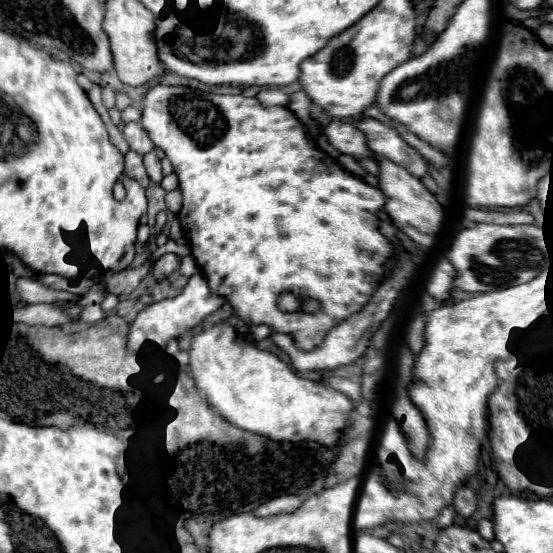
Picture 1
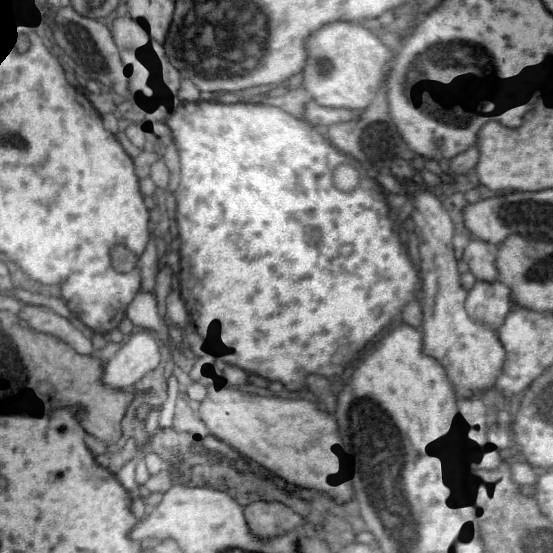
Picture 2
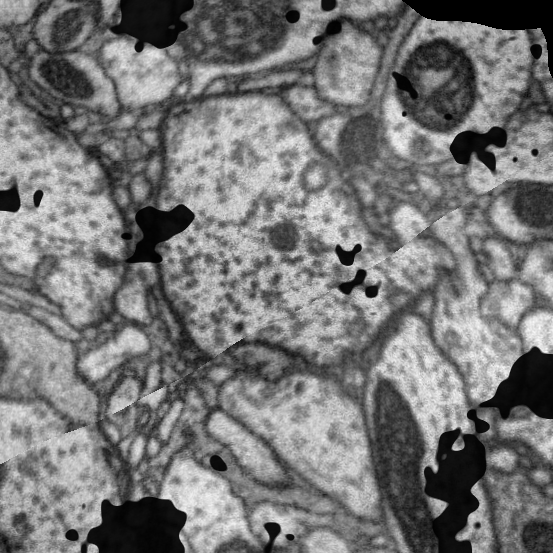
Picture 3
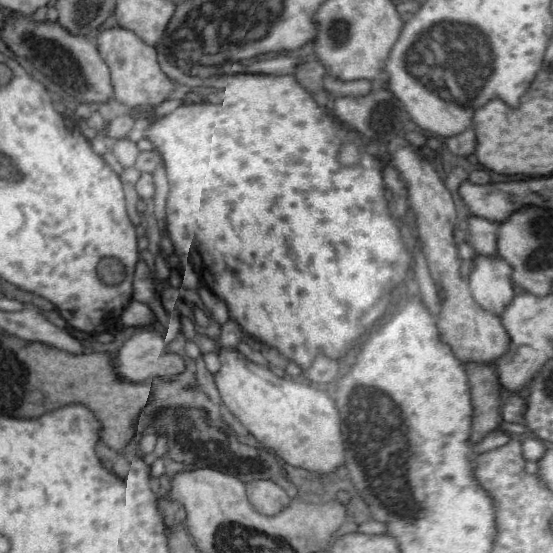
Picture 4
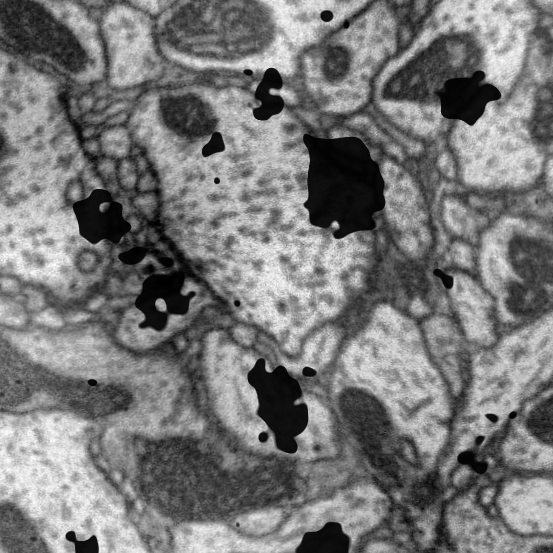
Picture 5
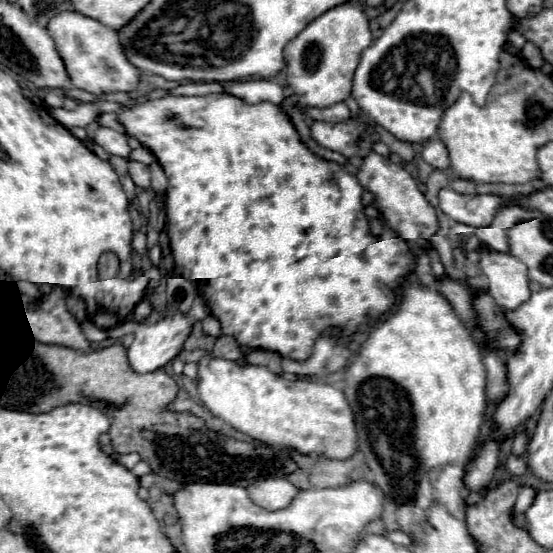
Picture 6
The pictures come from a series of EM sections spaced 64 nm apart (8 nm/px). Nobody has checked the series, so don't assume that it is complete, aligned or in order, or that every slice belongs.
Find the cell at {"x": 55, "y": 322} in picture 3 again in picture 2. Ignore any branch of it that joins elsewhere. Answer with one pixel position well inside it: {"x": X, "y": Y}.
{"x": 41, "y": 318}

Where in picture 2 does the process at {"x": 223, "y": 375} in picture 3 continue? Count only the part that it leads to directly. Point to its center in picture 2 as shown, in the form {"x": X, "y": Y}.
{"x": 197, "y": 392}

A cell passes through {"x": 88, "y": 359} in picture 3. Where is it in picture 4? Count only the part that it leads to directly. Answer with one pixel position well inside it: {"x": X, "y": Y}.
{"x": 147, "y": 354}

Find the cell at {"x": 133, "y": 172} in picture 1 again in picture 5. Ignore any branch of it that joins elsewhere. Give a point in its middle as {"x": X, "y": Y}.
{"x": 107, "y": 166}

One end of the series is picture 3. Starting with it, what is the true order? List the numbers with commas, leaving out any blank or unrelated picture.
3, 2, 4, 6, 5, 1

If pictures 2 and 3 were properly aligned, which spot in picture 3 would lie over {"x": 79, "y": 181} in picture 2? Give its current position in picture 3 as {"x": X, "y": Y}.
{"x": 50, "y": 193}

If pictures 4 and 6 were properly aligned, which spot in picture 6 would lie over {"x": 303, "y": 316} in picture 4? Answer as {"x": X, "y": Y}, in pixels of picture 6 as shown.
{"x": 302, "y": 320}

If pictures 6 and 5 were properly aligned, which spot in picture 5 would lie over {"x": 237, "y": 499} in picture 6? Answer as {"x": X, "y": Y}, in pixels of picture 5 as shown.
{"x": 222, "y": 533}

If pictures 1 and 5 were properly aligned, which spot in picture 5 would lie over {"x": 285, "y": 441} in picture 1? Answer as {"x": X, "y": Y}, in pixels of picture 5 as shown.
{"x": 266, "y": 449}

